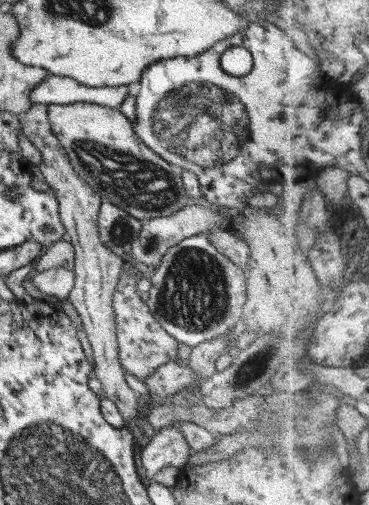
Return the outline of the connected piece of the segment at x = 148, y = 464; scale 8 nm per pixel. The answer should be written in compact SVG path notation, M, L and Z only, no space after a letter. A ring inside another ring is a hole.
M172 422L168 426L163 426L144 448L140 458L140 468L150 478L164 466L174 466L182 470L183 464L190 458L191 451L182 432Z

